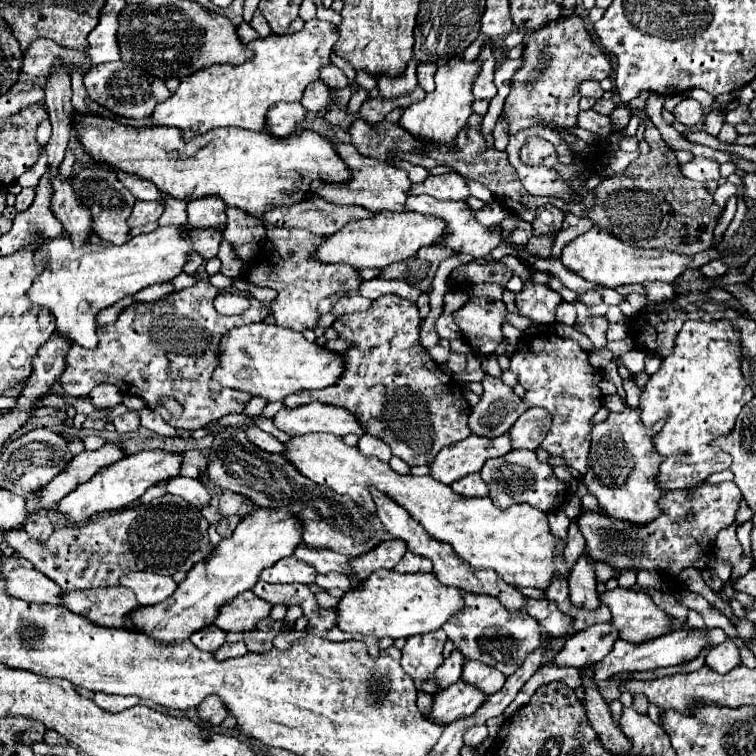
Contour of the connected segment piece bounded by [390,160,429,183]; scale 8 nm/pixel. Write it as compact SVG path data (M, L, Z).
M392 160L390 162L392 162L392 164L396 167L408 172L408 177L412 183L423 182L429 175L429 172L425 168L418 165L413 165L407 161Z

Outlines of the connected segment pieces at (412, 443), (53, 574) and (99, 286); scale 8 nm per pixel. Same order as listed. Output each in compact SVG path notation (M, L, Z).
M383 295L375 301L375 305L369 311L351 313L351 317L339 317L333 323L333 329L337 331L339 339L351 343L347 351L339 353L345 363L339 381L319 391L291 393L283 401L285 407L297 407L313 401L343 407L357 417L365 433L373 437L381 437L391 447L393 455L401 457L407 465L431 463L431 459L435 459L439 449L459 443L471 435L467 427L467 417L471 413L471 407L463 397L461 385L451 375L443 373L441 367L431 359L427 349L423 349L423 345L419 343L419 323L421 317L417 305L399 295Z
M167 493L147 505L137 503L119 513L91 519L87 525L55 529L45 543L37 543L23 529L3 531L3 541L61 589L71 591L115 587L119 585L119 577L129 571L151 571L159 575L189 571L197 561L207 559L211 553L207 527L209 523L201 511L185 499Z
M185 225L189 231L189 241L185 241L179 231L183 227L157 227L151 233L135 235L123 245L93 245L85 243L75 247L69 237L47 239L33 251L33 261L45 261L45 271L37 277L37 283L27 291L27 299L35 305L47 307L55 321L57 331L69 337L71 341L83 345L85 349L93 349L97 345L97 313L105 307L115 305L119 299L127 295L135 295L153 283L171 281L175 275L183 271L185 257L189 251L201 253L203 259L211 259L217 255L221 233L213 233L213 229L193 229Z

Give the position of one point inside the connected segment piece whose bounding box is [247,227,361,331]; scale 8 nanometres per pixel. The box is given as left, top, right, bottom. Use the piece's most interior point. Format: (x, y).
(301, 282)

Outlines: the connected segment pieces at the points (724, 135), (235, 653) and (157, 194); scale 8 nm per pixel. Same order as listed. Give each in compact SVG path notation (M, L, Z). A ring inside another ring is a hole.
M723 125L723 129L719 131L719 135L717 135L717 139L723 143L723 145L735 145L735 141L737 141L737 131L735 131L735 127L731 127L731 125Z
M239 641L239 643L225 643L225 645L221 645L221 647L213 653L213 657L215 657L217 661L223 661L223 659L231 659L231 657L241 657L243 653L247 653L247 647L245 647L243 641Z
M115 171L119 175L119 179L123 181L123 185L127 185L127 189L141 201L157 201L161 205L165 205L165 199L161 195L161 191L151 183L151 181L141 181L135 175L127 175L123 171Z

